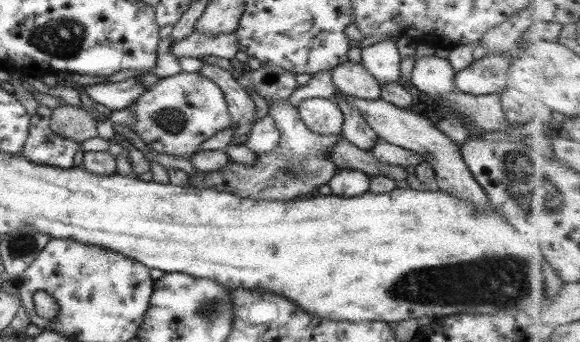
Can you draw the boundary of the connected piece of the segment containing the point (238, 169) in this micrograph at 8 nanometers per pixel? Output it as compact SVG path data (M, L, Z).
M286 100L267 103L271 116L275 123L275 129L279 133L277 148L269 153L255 154L253 165L229 162L215 171L195 175L188 175L189 187L212 188L219 192L230 192L239 198L251 200L293 200L293 197L303 197L315 191L321 185L326 185L335 175L335 165L331 163L327 150L341 140L341 135L315 135L305 128L298 111L291 107Z

